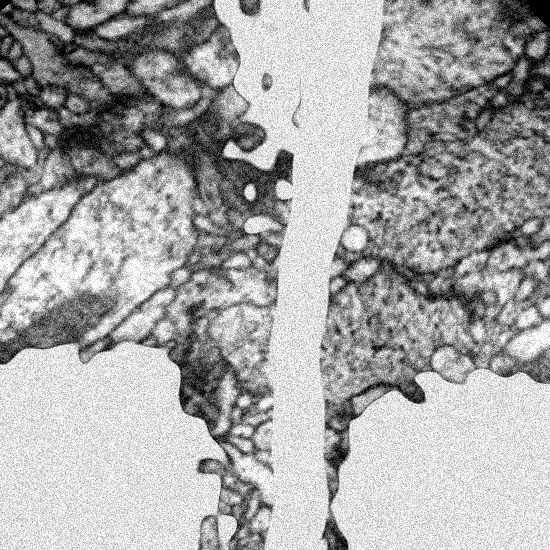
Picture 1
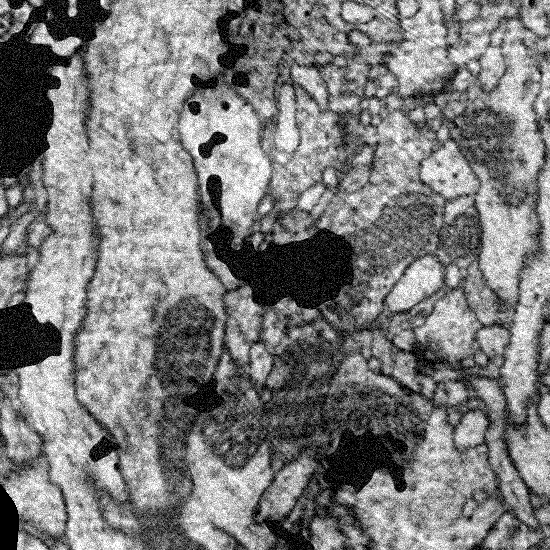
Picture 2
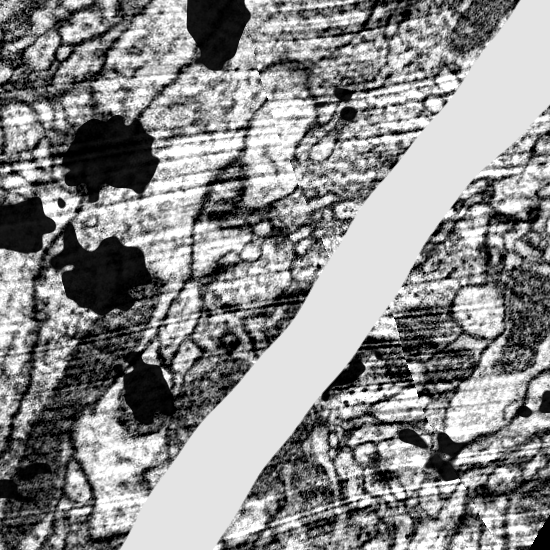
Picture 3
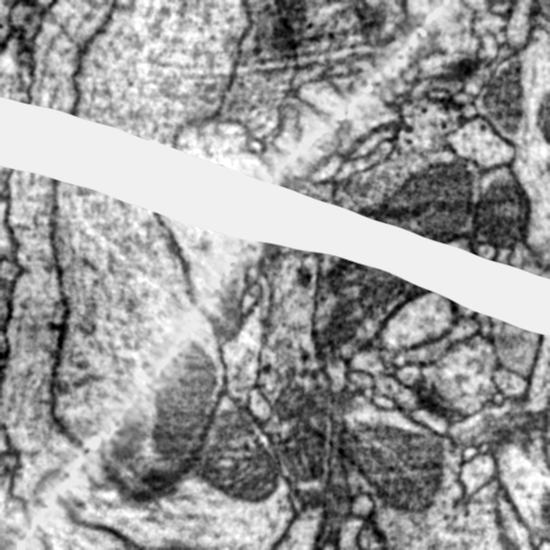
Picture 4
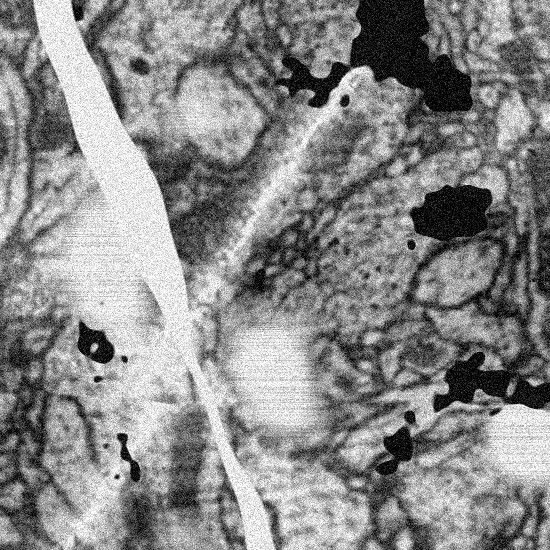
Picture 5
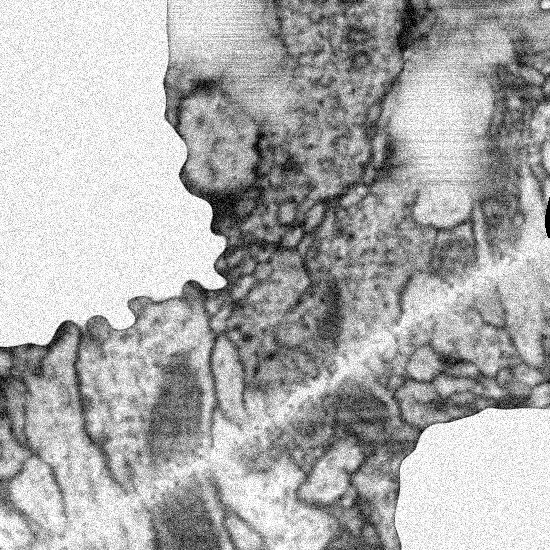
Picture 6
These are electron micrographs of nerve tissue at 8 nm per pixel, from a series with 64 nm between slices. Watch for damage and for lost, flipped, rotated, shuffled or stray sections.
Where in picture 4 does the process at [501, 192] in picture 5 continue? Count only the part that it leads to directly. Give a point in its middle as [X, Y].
[475, 140]

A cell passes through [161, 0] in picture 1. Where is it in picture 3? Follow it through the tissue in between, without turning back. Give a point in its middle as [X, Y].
[87, 24]

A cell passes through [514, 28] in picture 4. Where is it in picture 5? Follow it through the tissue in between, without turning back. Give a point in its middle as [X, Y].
[515, 117]

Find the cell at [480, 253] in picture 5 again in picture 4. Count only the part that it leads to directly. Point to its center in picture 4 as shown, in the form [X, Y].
[426, 318]

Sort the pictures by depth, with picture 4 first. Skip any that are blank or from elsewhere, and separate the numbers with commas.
4, 2, 3, 6, 1, 5

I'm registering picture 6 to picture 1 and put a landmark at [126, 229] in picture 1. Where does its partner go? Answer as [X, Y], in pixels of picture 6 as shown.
[133, 346]

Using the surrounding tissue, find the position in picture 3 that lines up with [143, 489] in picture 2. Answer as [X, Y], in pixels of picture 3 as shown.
[47, 370]

